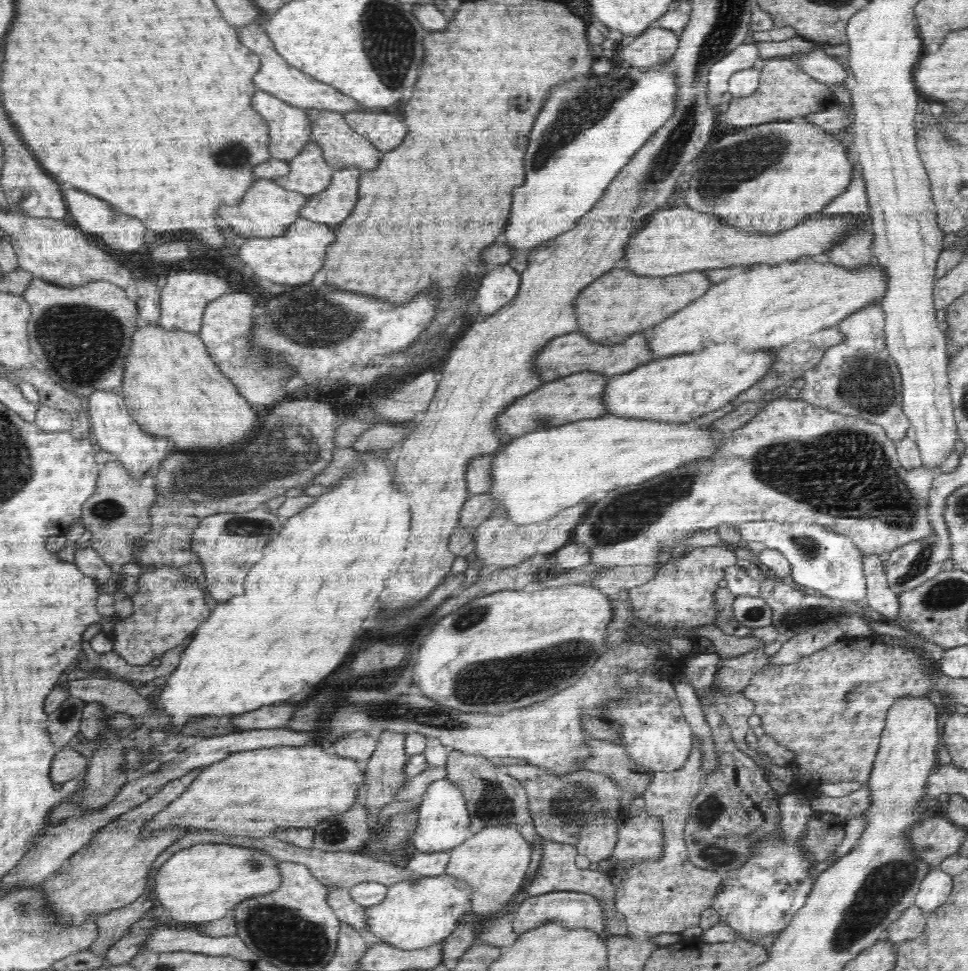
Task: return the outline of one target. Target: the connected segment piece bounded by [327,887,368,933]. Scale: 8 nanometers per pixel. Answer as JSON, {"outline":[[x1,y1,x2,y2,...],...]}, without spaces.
{"outline":[[327,887,327,903,340,921,347,922,360,933,368,931,365,908,354,902,350,887]]}

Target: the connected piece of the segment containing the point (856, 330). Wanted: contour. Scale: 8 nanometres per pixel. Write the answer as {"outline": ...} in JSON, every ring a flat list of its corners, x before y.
{"outline":[[872,303,863,309,853,312,836,324,842,331,845,342,831,347,824,352,820,362,803,374,805,380,801,389,801,399,826,410,863,418,881,426,890,440,897,442,902,440,911,427,910,421,903,411,903,394,901,393,901,374,895,360,886,347,886,336,884,332,885,318,880,303]]}

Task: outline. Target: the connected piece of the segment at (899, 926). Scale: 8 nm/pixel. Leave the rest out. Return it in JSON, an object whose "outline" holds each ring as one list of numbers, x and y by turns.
{"outline":[[914,904,888,927,886,939,894,946,899,946,906,940,914,940,924,932,926,923,926,914,918,905]]}

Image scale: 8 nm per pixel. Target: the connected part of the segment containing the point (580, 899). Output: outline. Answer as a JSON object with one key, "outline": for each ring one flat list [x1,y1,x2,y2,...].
{"outline":[[574,891,528,896,511,914,512,927,514,927,514,932,522,935,546,922,558,921,567,929,587,928,599,935,603,930,606,930,604,907,600,904,602,902,596,900,592,895]]}

